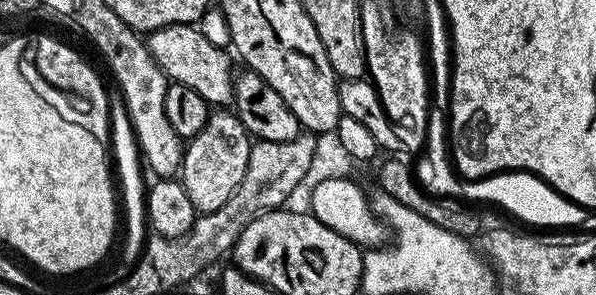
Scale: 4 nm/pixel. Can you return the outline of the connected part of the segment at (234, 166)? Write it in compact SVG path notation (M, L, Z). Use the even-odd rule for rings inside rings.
M231 111L212 112L205 127L186 142L178 176L185 187L185 195L189 195L189 203L193 203L196 214L217 211L217 207L222 207L229 200L229 195L237 191L245 175L245 167L249 167L249 151L252 144L251 134L241 124L238 116Z

